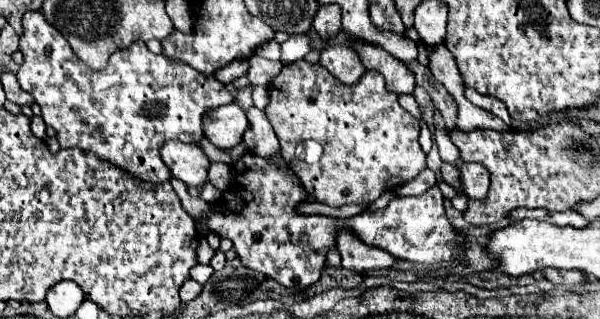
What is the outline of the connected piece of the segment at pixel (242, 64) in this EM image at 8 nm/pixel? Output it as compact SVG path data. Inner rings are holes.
M236 59L236 61L232 61L228 67L216 71L216 79L218 79L220 83L228 85L228 83L236 81L238 77L248 75L248 69L250 69L250 59Z

